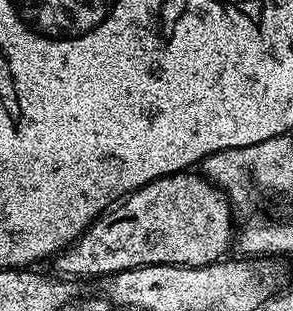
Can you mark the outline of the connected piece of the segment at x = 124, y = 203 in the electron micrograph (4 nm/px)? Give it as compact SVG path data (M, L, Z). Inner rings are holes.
M186 170L164 176L130 192L105 215L97 217L74 244L57 253L56 271L82 282L88 276L104 278L152 264L182 264L185 268L215 264L234 243L233 216L229 197L204 175Z

